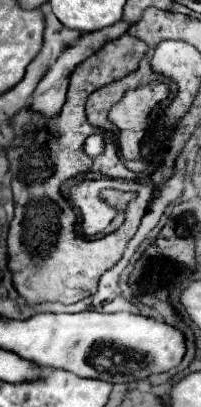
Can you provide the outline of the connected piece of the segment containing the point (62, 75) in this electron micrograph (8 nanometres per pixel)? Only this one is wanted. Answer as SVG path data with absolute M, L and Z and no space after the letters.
M123 20L121 22L117 22L117 24L113 24L113 26L109 26L109 28L105 28L105 30L101 30L101 32L91 32L91 34L83 34L73 46L69 46L69 48L65 48L63 50L63 54L49 66L49 70L45 72L45 76L41 78L41 82L37 84L37 88L35 88L35 92L33 92L33 98L31 98L31 108L35 110L35 112L41 112L43 116L49 116L49 118L55 118L59 112L61 112L61 106L63 106L63 102L65 102L65 94L67 94L67 84L69 84L69 76L71 76L71 72L75 70L75 66L77 64L81 64L85 58L89 58L93 52L97 52L105 42L109 42L109 40L113 40L113 38L117 38L117 36L121 36L121 34L125 34L127 30L129 30L129 26L131 24L125 24Z

